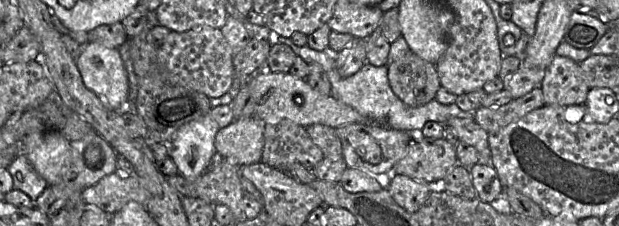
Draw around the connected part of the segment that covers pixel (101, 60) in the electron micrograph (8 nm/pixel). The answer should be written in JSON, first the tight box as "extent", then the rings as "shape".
{"extent":[75,42,134,113],"shape":[[[88,42],[75,63],[86,87],[93,91],[106,106],[120,113],[133,110],[134,104],[129,103],[128,75],[118,49]]]}

